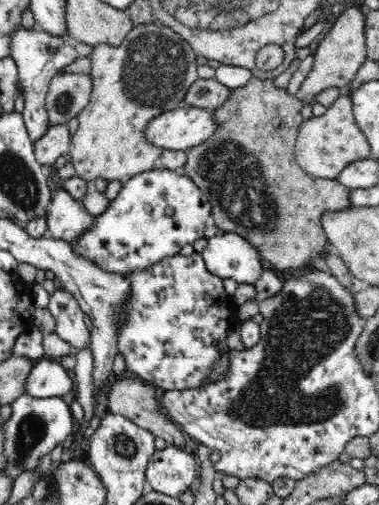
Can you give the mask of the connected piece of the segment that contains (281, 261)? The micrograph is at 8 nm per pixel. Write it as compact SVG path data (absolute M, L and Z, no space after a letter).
M251 78L243 88L231 90L227 104L215 110L217 128L213 136L187 150L187 164L183 166L183 174L187 174L213 204L211 220L221 234L235 232L243 236L277 270L291 270L293 274L313 270L309 264L311 258L325 258L329 240L321 224L323 214L343 212L351 206L351 190L347 186L339 180L313 178L297 164L295 146L303 126L301 110L303 104L295 96L289 96L285 88L273 86L273 80Z

